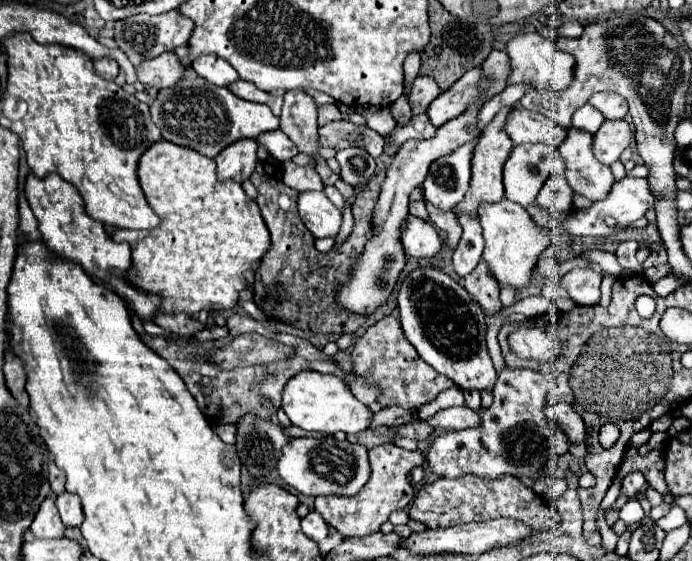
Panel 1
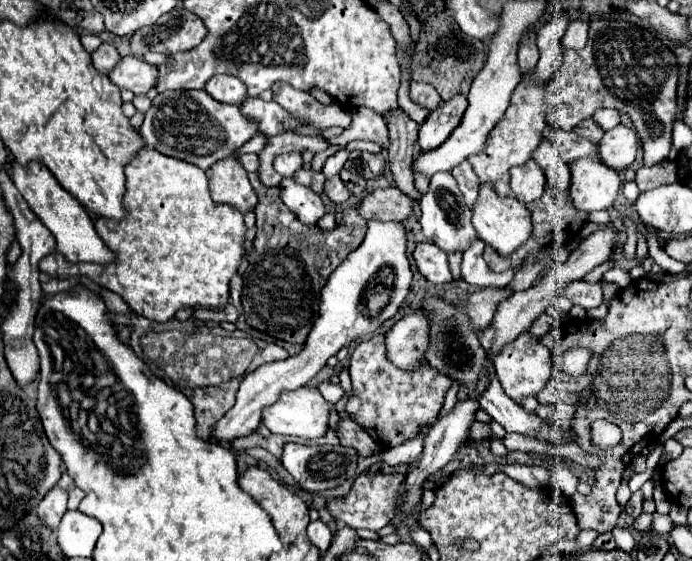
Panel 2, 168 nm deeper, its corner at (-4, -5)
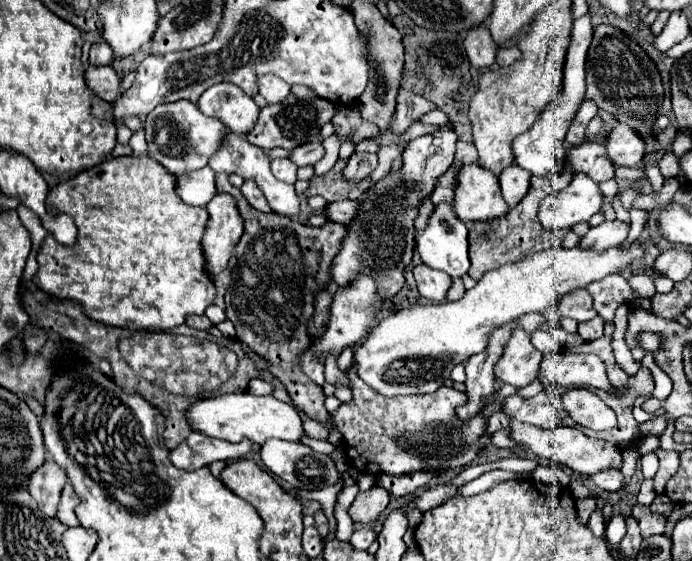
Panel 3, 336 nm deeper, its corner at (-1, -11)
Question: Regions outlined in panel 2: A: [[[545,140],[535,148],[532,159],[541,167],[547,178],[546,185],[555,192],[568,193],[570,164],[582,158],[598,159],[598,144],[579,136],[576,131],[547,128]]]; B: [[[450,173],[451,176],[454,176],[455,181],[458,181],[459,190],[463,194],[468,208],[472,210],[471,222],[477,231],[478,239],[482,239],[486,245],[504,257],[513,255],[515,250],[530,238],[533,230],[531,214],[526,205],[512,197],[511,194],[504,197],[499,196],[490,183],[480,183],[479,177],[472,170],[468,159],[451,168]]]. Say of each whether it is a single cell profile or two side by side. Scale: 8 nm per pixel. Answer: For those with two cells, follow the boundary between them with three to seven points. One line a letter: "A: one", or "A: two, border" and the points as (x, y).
A: two, border (545, 140), (547, 139), (554, 146), (559, 156), (569, 165)
B: two, border (480, 183), (478, 194), (471, 208)

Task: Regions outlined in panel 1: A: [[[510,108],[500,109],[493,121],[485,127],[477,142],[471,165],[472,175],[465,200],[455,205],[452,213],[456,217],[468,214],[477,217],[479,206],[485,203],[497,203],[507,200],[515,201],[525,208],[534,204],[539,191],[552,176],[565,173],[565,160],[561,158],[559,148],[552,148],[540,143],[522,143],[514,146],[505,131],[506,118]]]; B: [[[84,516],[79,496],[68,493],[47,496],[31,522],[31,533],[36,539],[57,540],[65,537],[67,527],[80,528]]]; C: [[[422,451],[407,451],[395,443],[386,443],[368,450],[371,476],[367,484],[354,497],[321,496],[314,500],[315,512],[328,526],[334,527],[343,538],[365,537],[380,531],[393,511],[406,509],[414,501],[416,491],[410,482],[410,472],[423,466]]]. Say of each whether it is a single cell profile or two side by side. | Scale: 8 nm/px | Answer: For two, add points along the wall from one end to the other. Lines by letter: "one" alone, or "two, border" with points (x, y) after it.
A: two, border (514, 146), (502, 168), (502, 184), (505, 197)
B: two, border (55, 495), (54, 504), (62, 523), (66, 527)
C: one

